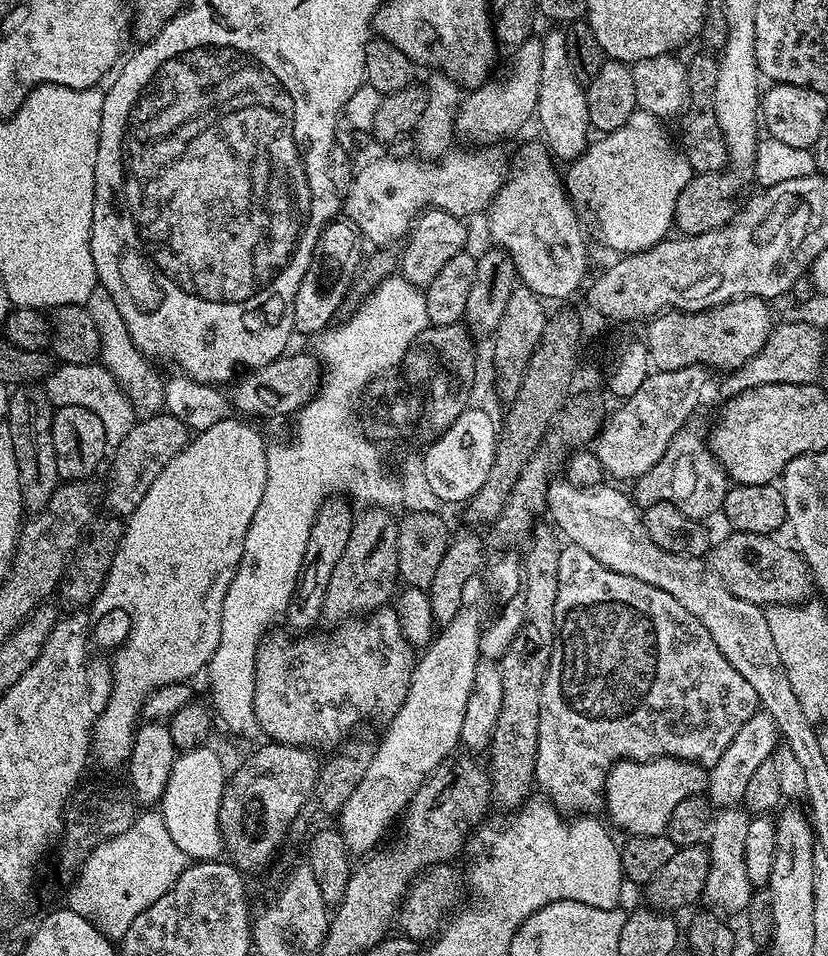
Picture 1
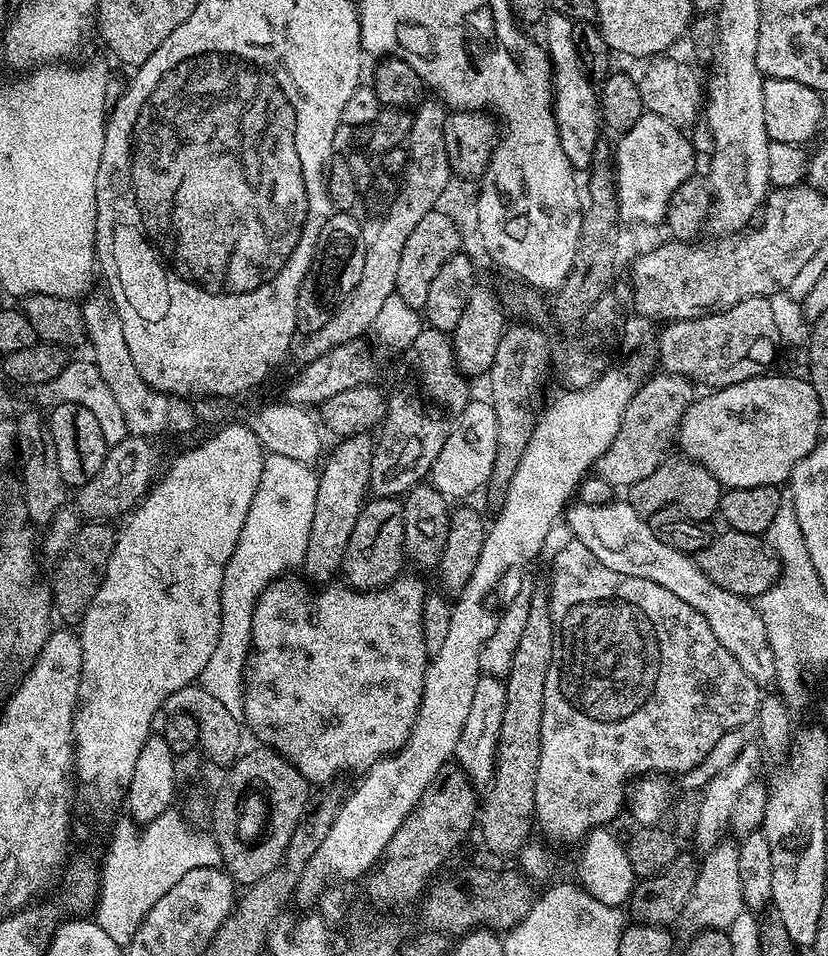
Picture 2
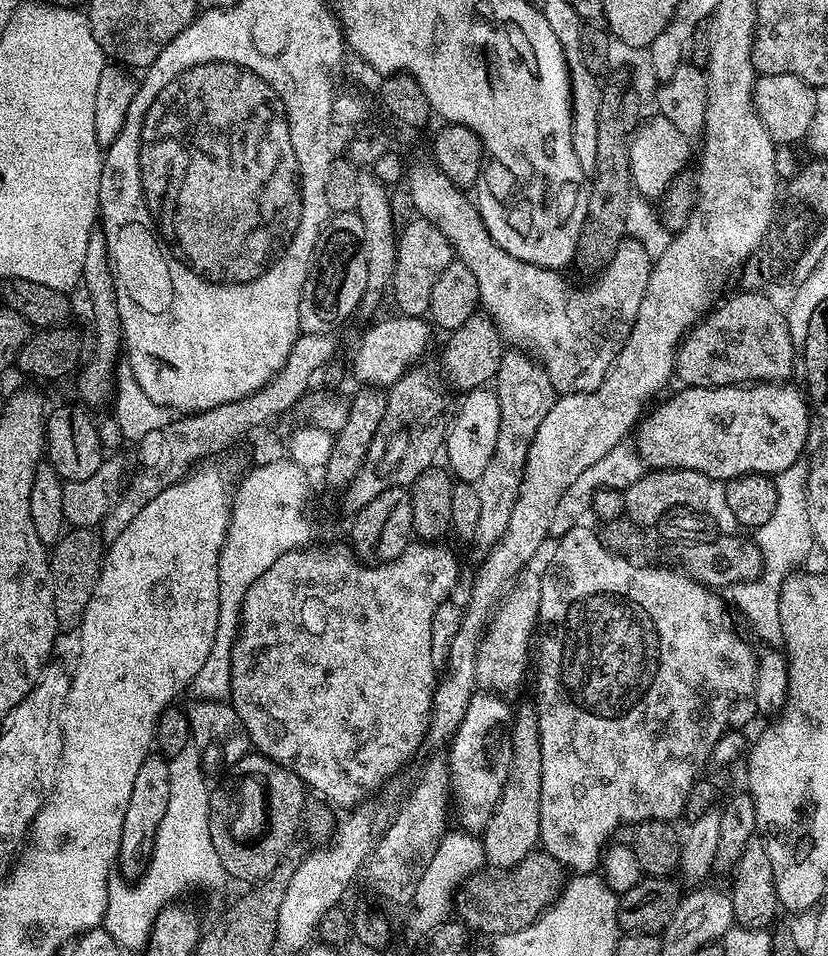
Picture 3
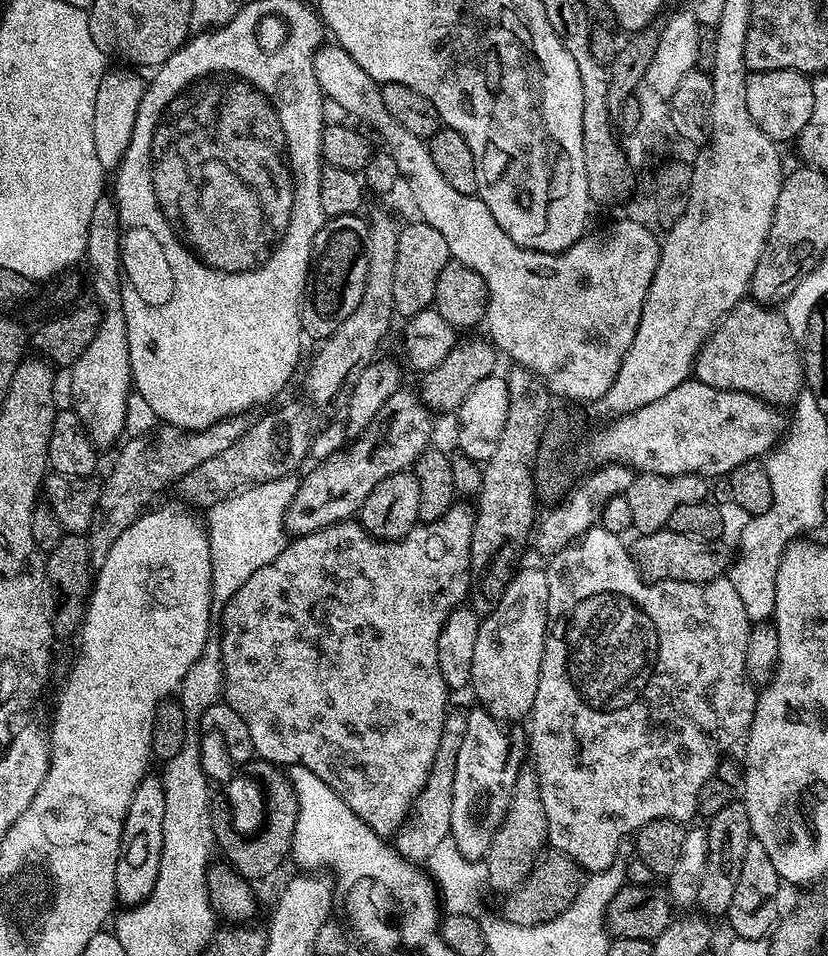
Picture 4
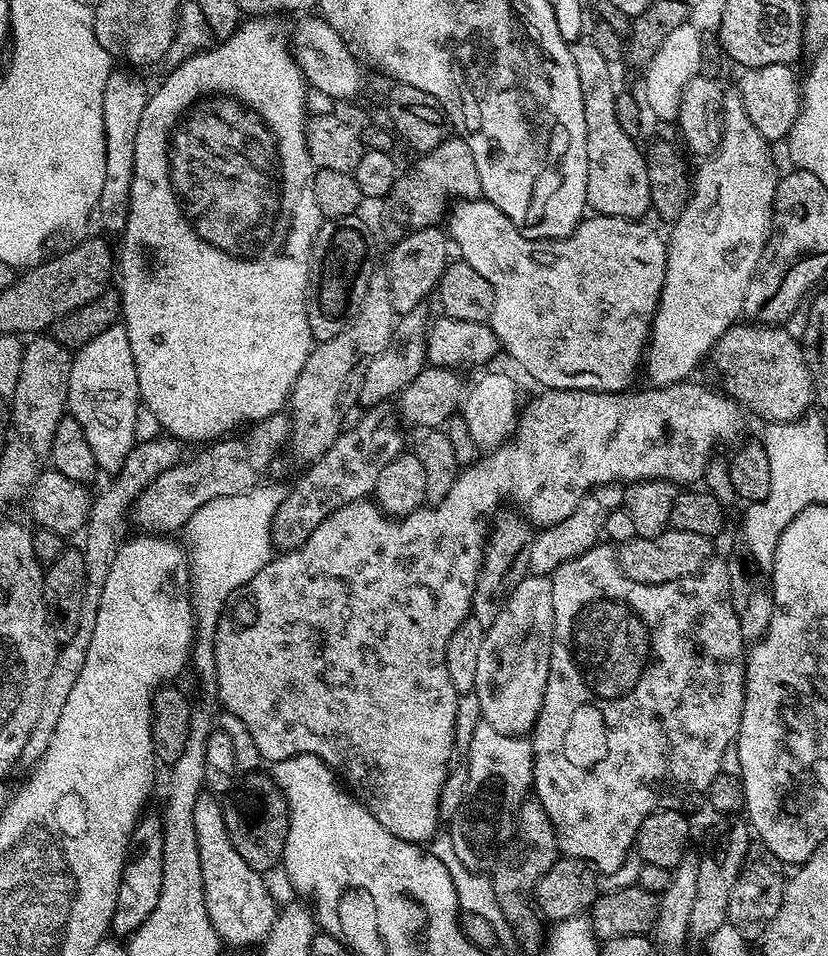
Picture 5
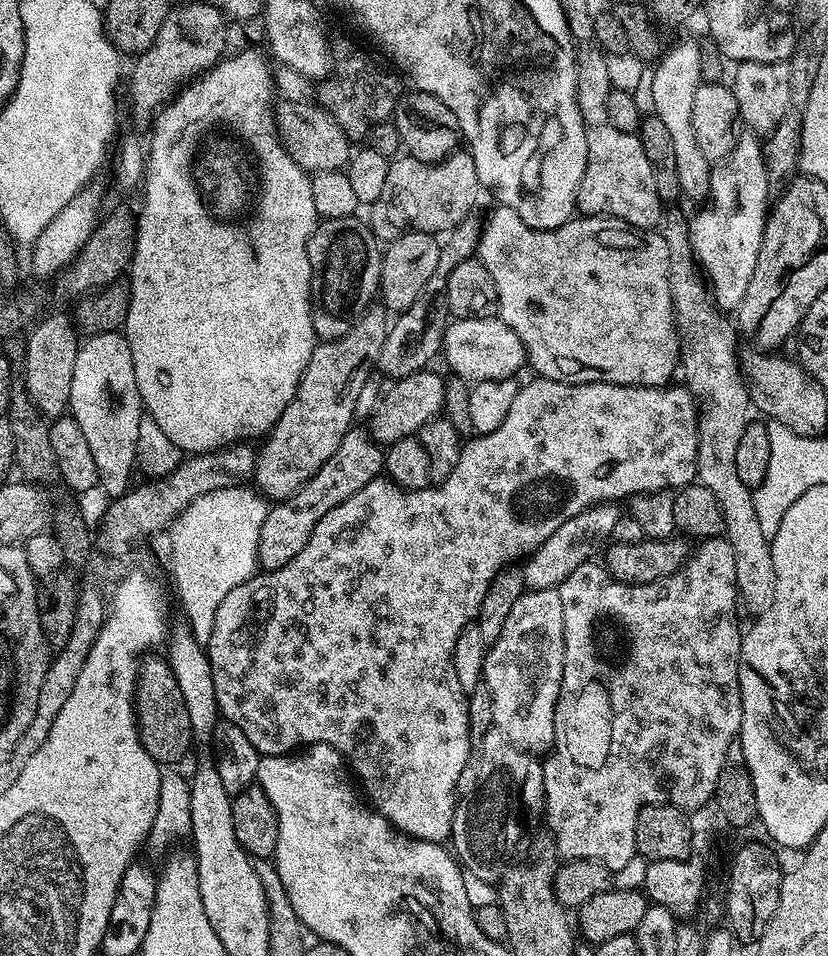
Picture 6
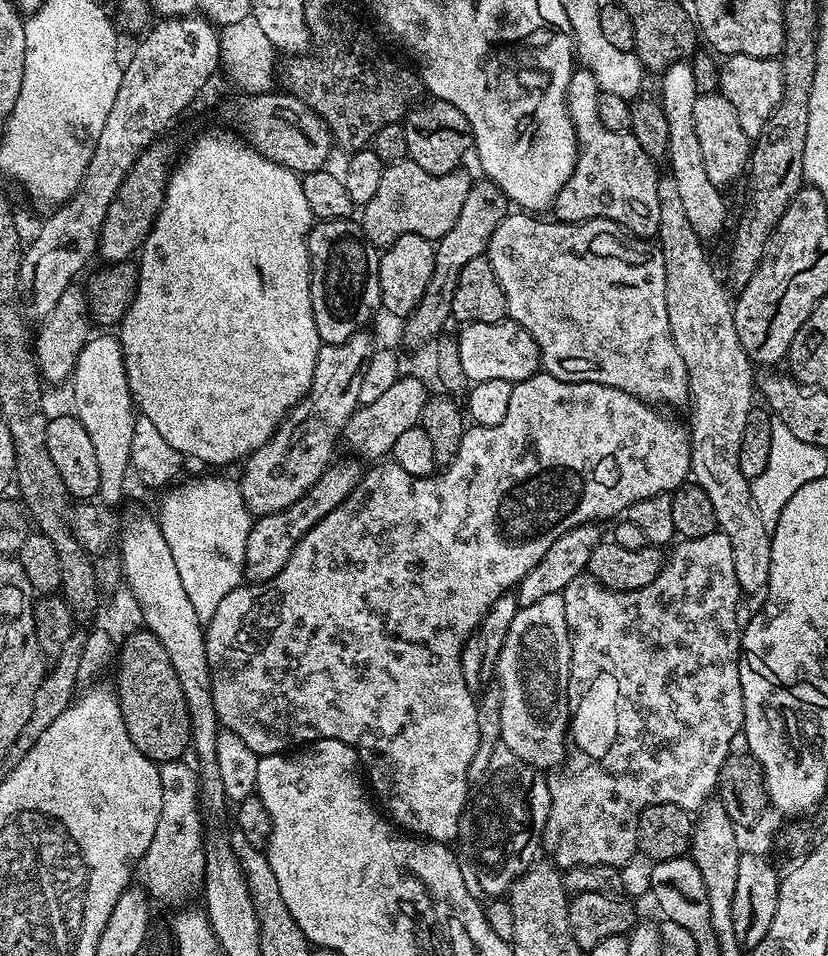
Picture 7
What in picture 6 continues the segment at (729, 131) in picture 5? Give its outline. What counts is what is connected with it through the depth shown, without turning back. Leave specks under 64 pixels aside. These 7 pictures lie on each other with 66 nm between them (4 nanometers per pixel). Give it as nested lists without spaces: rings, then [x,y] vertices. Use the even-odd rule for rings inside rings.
[[[752,134],[737,135],[736,145],[732,147],[732,152],[725,160],[719,161],[713,167],[706,203],[703,205],[705,208],[693,220],[687,221],[692,255],[699,271],[703,273],[710,285],[710,295],[717,309],[739,308],[746,294],[746,286],[750,286],[750,274],[754,274],[754,266],[758,262],[758,254],[764,241],[764,226],[770,208],[768,191],[770,191],[770,185],[761,141]]]

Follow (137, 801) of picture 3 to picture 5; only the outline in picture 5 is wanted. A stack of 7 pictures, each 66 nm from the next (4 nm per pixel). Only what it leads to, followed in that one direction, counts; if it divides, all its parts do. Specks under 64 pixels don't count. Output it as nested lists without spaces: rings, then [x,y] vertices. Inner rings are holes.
[[[141,815],[136,821],[132,837],[128,839],[128,853],[122,866],[122,878],[118,882],[118,902],[112,915],[111,935],[116,938],[130,938],[136,928],[146,922],[158,906],[158,898],[162,894],[162,878],[164,877],[164,822],[159,815]]]

